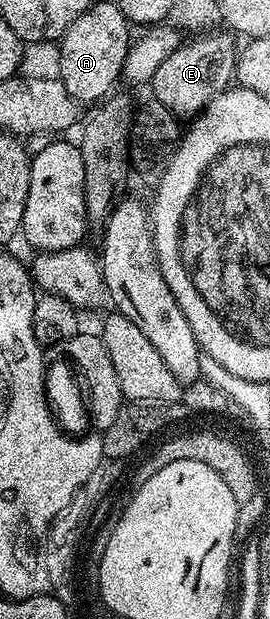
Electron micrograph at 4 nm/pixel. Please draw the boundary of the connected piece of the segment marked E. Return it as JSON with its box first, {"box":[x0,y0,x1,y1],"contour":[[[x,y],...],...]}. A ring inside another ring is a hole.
{"box":[149,31,237,122],"contour":[[[222,31],[217,33],[212,40],[199,40],[196,44],[180,43],[179,48],[173,50],[173,54],[169,54],[169,58],[165,58],[165,62],[161,62],[161,66],[157,66],[157,74],[153,74],[149,91],[155,95],[152,96],[154,103],[165,106],[165,110],[172,112],[180,121],[187,122],[198,116],[203,109],[209,106],[209,102],[213,102],[215,96],[220,96],[226,88],[232,87],[237,59],[236,37],[230,31]]]}

